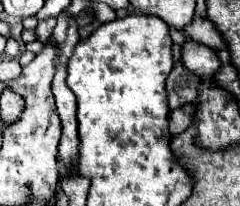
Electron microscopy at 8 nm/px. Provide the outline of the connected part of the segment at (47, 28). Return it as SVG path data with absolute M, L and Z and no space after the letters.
M56 19L40 21L40 23L38 23L38 27L36 27L36 37L38 37L38 41L42 41L42 43L50 41L50 35L52 35L54 25L56 25Z

